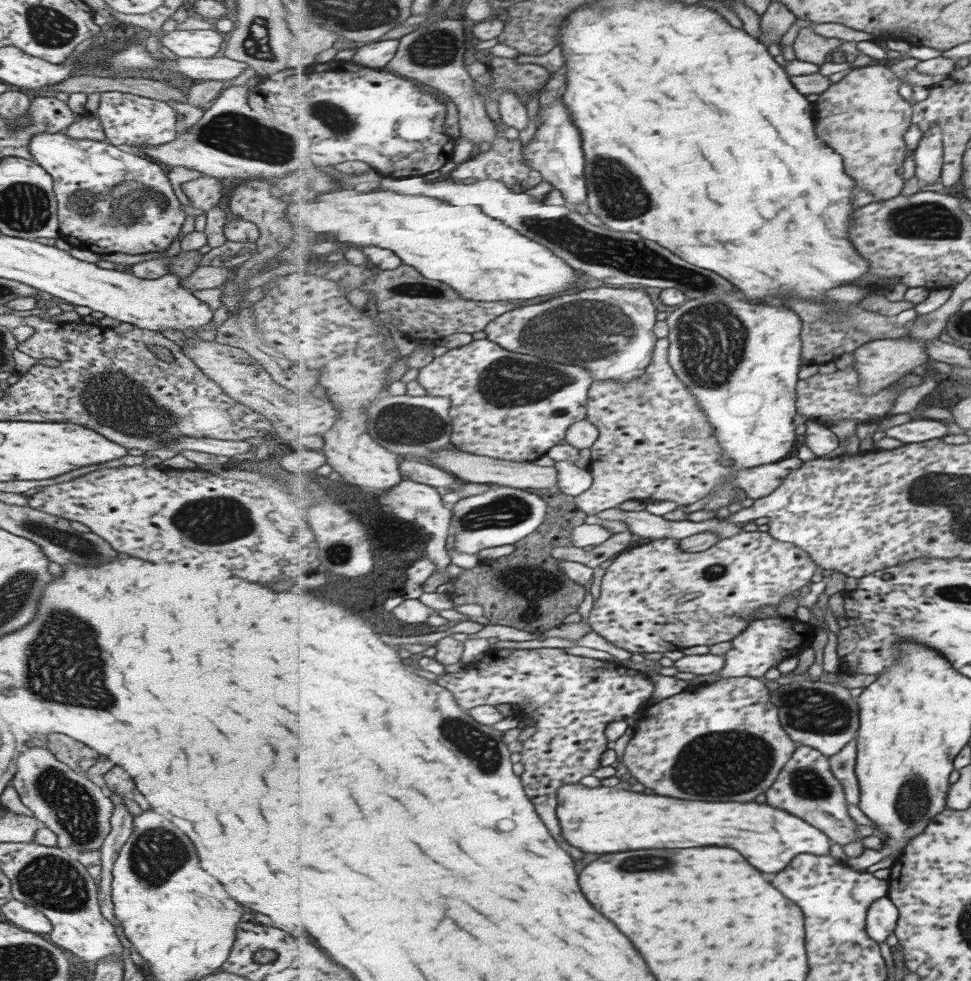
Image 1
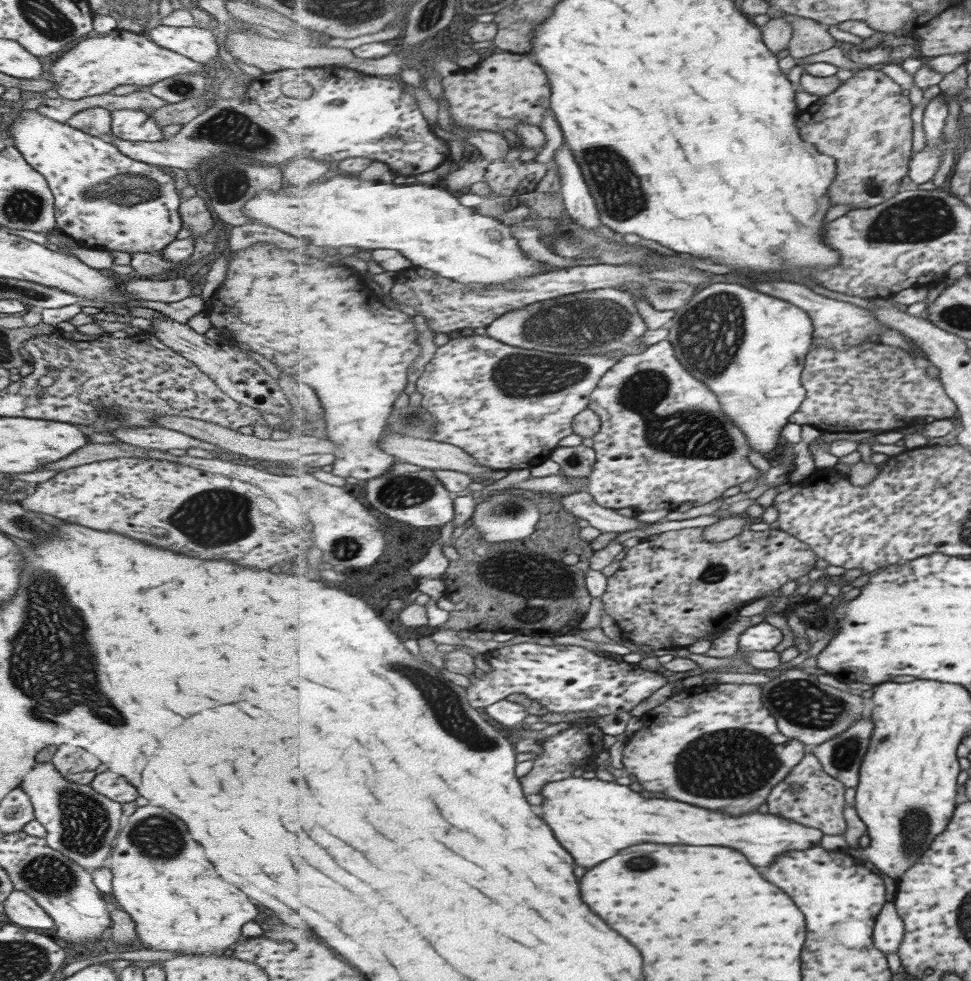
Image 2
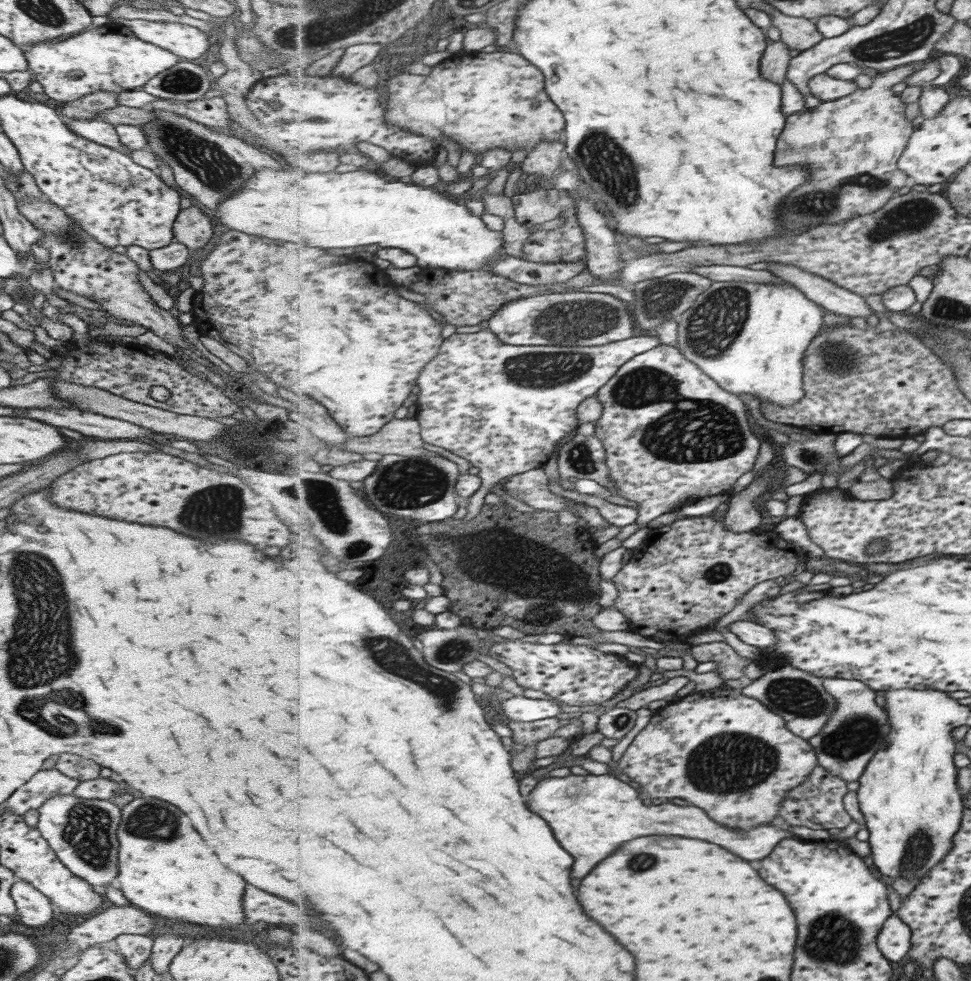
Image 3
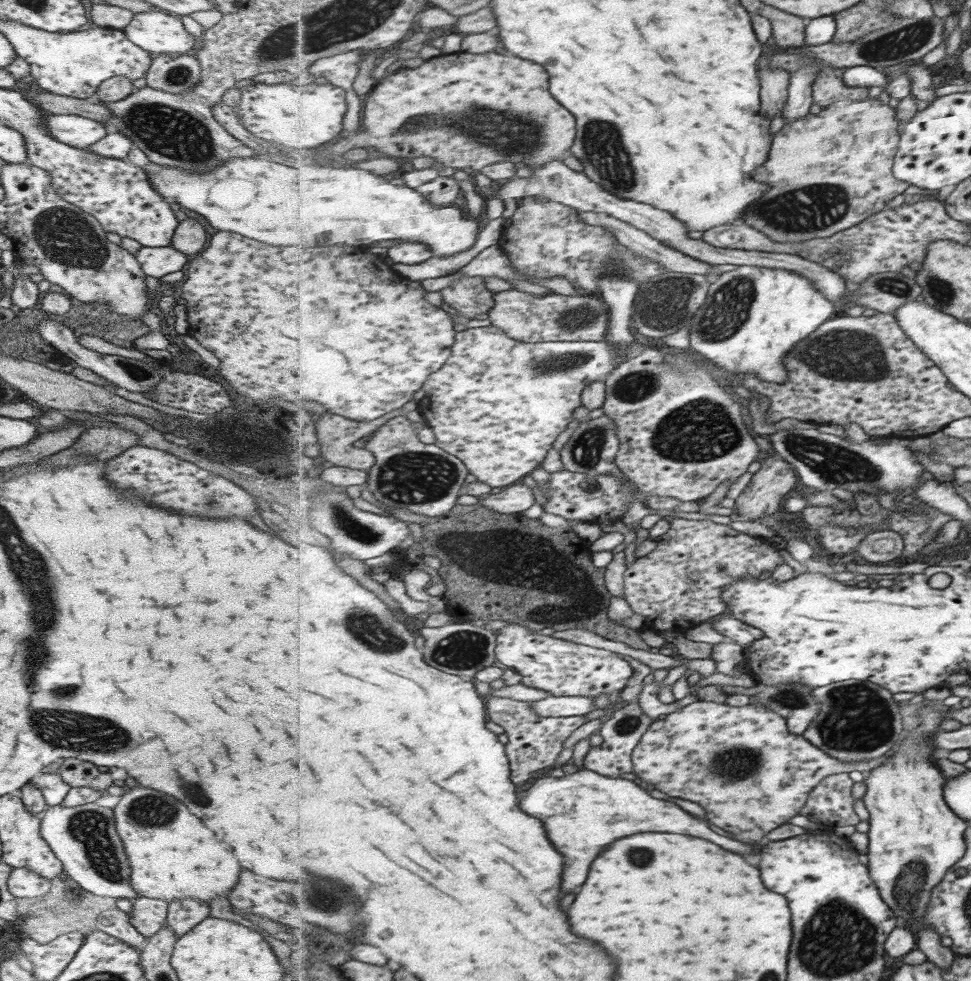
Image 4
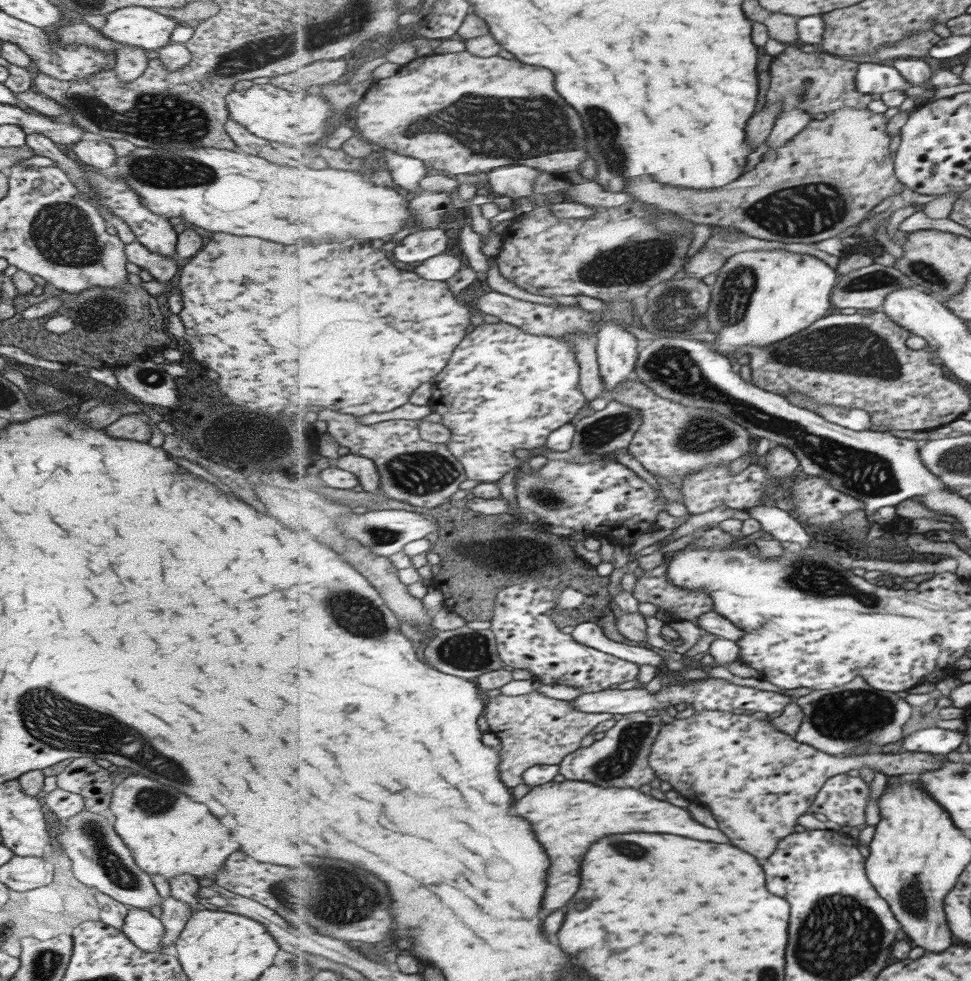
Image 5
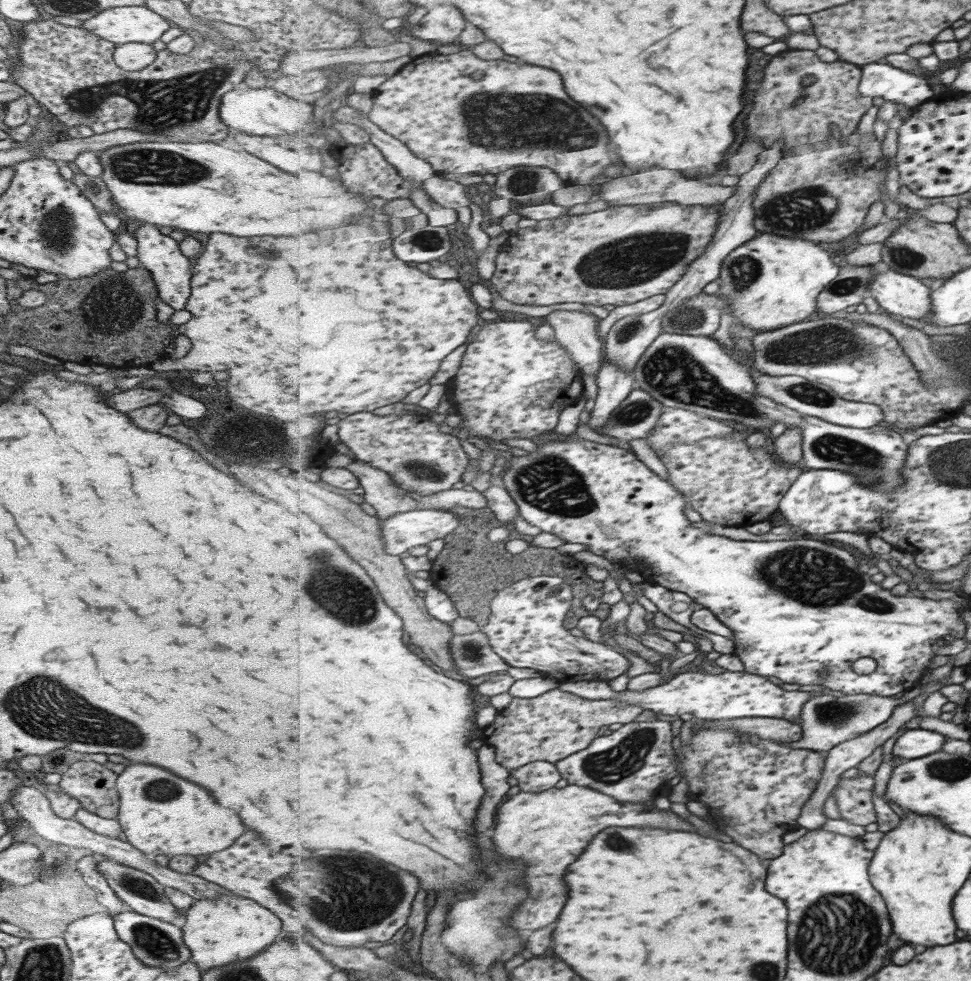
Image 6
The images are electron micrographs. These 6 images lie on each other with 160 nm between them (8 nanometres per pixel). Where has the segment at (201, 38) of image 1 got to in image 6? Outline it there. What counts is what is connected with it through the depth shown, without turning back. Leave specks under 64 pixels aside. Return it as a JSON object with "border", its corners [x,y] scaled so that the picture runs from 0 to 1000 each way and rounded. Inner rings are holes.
{"border":[[[124,6],[118,8],[109,8],[83,22],[82,28],[87,29],[94,35],[110,41],[116,47],[131,43],[142,43],[149,45],[158,45],[160,41],[170,33],[176,25],[172,23],[167,16],[156,12],[148,6]]]}

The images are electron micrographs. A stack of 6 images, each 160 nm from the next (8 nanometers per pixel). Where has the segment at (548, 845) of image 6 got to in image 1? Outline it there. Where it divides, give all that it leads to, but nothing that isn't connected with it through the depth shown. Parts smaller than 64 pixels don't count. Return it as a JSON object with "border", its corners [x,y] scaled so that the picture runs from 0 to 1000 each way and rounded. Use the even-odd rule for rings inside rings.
{"border":[[[582,799],[576,803],[575,832],[580,842],[580,854],[600,869],[607,871],[629,871],[629,869],[646,869],[646,866],[664,866],[664,864],[718,864],[718,862],[753,862],[763,871],[773,875],[775,883],[782,883],[786,889],[804,889],[811,885],[821,871],[854,871],[857,854],[808,826],[796,824],[792,820],[780,818],[708,818],[699,813],[687,811],[666,811],[658,807],[650,807],[658,803],[641,805],[637,800],[631,803],[616,801],[606,803],[600,799]]]}

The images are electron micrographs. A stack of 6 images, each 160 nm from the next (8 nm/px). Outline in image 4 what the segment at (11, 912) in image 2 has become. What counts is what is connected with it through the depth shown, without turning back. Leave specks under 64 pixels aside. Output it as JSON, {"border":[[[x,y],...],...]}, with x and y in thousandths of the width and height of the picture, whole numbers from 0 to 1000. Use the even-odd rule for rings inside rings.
{"border":[[[13,885],[6,897],[9,911],[26,917],[44,913],[53,905],[53,902],[54,899],[50,896],[32,889],[28,885]]]}

